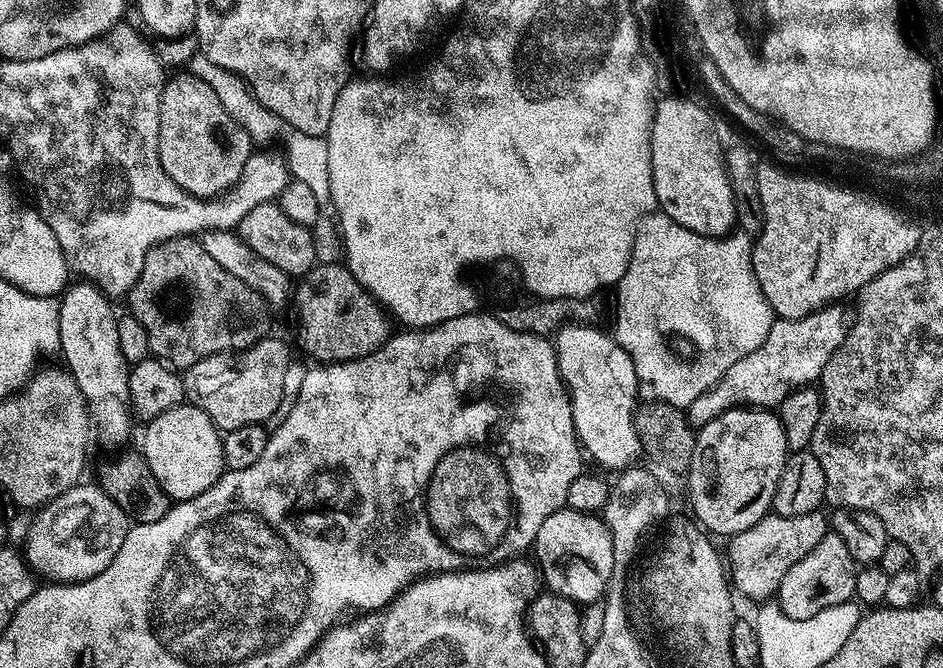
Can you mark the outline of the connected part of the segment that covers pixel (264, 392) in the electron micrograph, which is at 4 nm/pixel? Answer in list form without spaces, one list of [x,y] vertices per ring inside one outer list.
[[[269,334],[251,348],[237,351],[224,372],[223,355],[207,356],[183,373],[187,403],[201,408],[221,433],[238,430],[240,426],[264,424],[282,398],[282,382],[290,363],[288,348],[275,334]]]

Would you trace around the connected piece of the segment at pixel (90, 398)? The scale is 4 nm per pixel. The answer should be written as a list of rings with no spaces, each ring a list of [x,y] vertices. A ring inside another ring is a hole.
[[[92,282],[73,283],[64,289],[60,301],[60,350],[64,356],[66,370],[74,378],[78,390],[84,396],[88,414],[93,425],[100,427],[100,432],[108,440],[124,440],[132,428],[133,417],[130,415],[130,386],[128,385],[129,364],[122,358],[122,346],[118,346],[118,312],[112,309],[113,301]]]

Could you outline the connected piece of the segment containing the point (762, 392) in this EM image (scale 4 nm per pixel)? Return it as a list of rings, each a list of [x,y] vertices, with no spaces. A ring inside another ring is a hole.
[[[837,302],[829,304],[827,308],[820,308],[816,312],[810,313],[806,318],[797,320],[773,319],[770,326],[770,334],[758,350],[746,354],[746,358],[734,362],[726,374],[722,374],[720,381],[711,388],[706,394],[694,398],[694,402],[686,409],[688,420],[694,426],[709,424],[714,418],[718,418],[726,410],[741,406],[751,406],[753,408],[775,409],[786,398],[786,394],[793,392],[795,388],[803,388],[819,381],[822,370],[826,362],[842,346],[842,342],[848,337],[850,327],[850,312],[844,309],[843,303]]]

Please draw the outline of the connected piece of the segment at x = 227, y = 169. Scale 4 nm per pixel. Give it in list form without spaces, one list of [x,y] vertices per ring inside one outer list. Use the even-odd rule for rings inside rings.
[[[180,70],[169,75],[164,81],[160,121],[158,122],[158,154],[162,170],[174,178],[174,182],[191,196],[201,198],[220,198],[236,187],[242,178],[242,170],[254,151],[254,141],[248,132],[226,110],[218,100],[218,94],[210,90],[202,78],[188,70]]]

